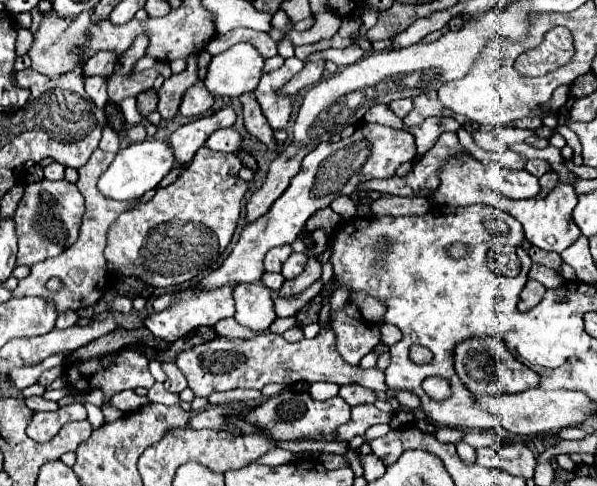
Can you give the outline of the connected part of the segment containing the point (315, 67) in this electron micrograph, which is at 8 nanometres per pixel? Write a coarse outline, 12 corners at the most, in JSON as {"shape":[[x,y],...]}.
{"shape":[[305,62],[299,74],[279,90],[293,96],[321,80],[325,62]]}

